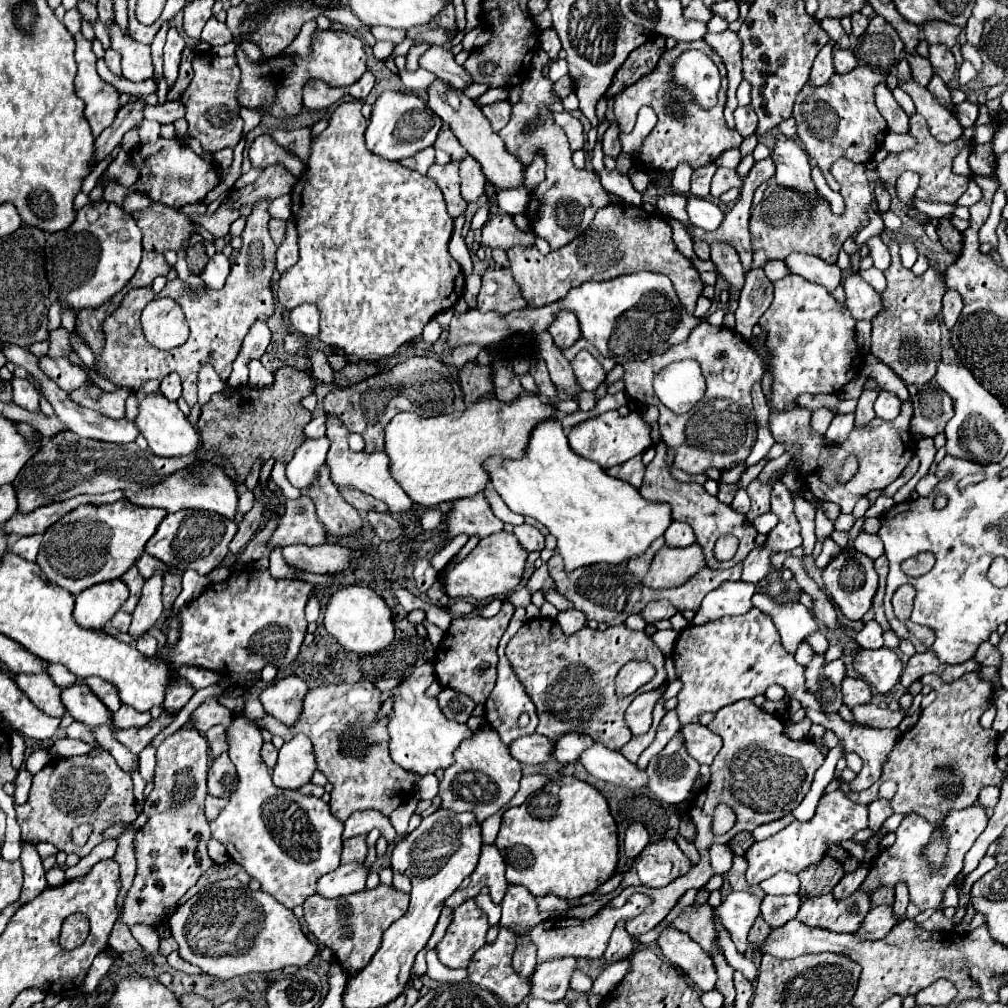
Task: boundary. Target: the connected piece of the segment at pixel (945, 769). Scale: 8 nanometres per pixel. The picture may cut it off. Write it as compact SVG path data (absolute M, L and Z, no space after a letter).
M976 671L962 675L952 683L944 683L938 675L924 675L920 681L922 685L930 685L936 691L936 699L920 713L918 723L900 737L888 755L888 761L884 763L880 781L866 791L852 791L848 797L856 803L870 805L878 799L878 789L884 781L896 781L898 791L892 797L892 811L908 813L908 809L912 809L936 825L932 841L924 847L922 857L930 867L940 869L948 855L948 843L944 829L938 825L950 811L976 805L982 787L1002 787L1006 775L996 767L998 733L992 729L982 729L978 723L980 715L992 705L992 683L982 681Z

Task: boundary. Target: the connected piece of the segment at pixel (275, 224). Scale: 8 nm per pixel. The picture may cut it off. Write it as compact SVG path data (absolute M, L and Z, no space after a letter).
M272 219L270 221L270 235L272 235L276 245L282 245L284 237L286 237L286 221L284 219Z

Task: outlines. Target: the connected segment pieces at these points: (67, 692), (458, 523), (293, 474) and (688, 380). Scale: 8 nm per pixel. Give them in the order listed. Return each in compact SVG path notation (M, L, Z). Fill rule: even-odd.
M76 683L70 689L64 689L62 703L76 721L88 727L112 725L112 719L110 719L112 713L108 713L108 707L82 683Z
M484 493L454 501L454 509L448 513L446 523L448 523L448 533L441 543L442 547L460 533L466 533L468 537L476 535L484 539L492 533L502 531L504 527L504 523L492 513Z
M320 437L316 441L304 441L296 453L294 459L286 465L286 477L288 481L298 489L308 489L318 479L320 467L326 463L328 453L328 439Z
M692 359L664 367L655 375L653 387L659 400L672 411L692 409L694 403L698 403L706 391L700 365ZM662 377L664 377L664 397L662 397Z

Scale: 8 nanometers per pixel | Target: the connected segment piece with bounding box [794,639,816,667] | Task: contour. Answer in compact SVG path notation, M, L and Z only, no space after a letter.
M804 639L804 641L800 641L798 643L798 647L796 647L796 655L794 658L802 667L806 667L806 663L810 663L812 661L812 657L814 657L816 653L814 653L814 649L812 649L812 645Z

